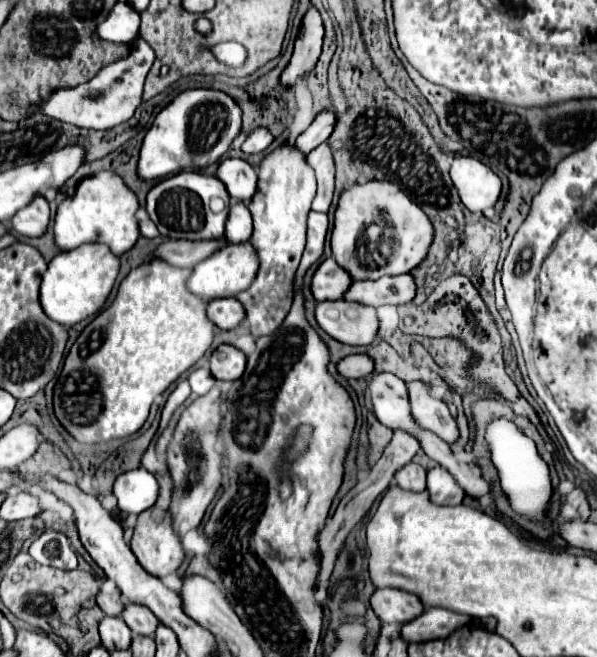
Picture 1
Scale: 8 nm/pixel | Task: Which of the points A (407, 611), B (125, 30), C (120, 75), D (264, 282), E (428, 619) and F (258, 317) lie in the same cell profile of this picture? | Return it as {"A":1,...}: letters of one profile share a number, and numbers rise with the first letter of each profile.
{"A":1,"B":2,"C":3,"D":4,"E":5,"F":4}

